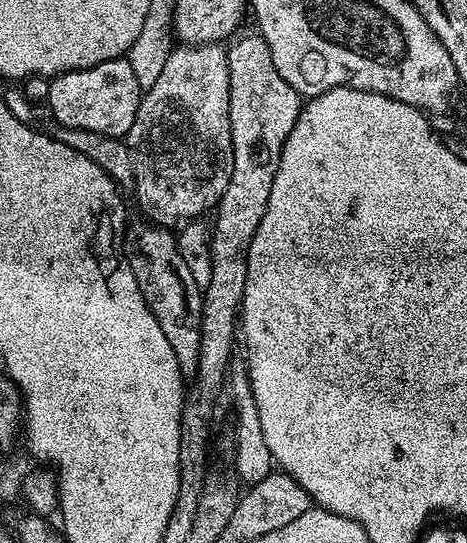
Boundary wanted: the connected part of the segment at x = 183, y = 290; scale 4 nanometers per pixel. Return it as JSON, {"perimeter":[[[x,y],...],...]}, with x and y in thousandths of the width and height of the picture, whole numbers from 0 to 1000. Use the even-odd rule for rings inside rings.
{"perimeter":[[[278,411],[270,418],[263,470],[281,490],[281,505],[289,505],[289,519],[332,582],[332,593],[340,593],[340,608],[349,608],[358,630],[366,630],[366,645],[375,645],[379,672],[390,687],[405,689],[422,669],[435,538],[422,529],[418,512],[409,512],[400,483],[392,483],[392,468],[379,457],[379,435],[362,429],[368,425],[360,418],[308,411]]]}

